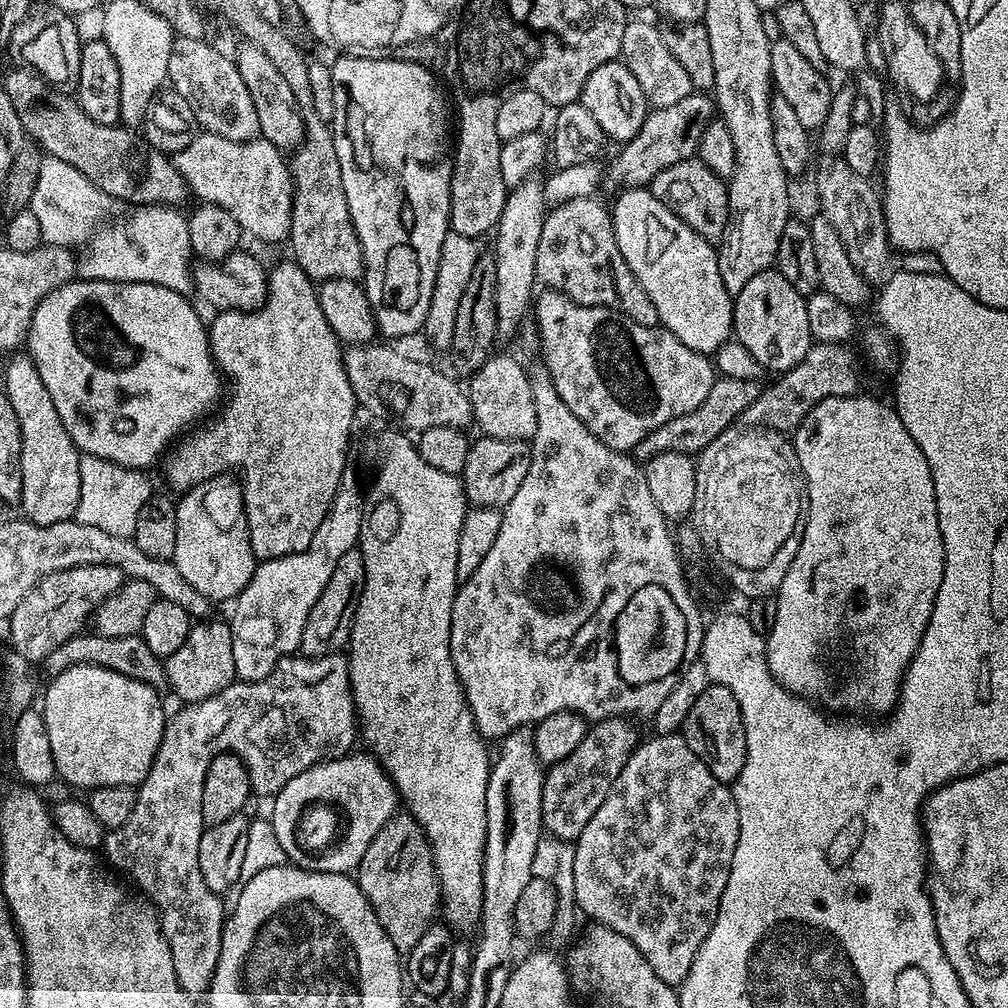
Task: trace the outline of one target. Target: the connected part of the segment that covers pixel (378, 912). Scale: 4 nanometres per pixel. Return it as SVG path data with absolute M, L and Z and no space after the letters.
M397 811L396 815L388 819L386 826L378 830L374 842L370 842L370 846L366 846L366 854L362 854L360 867L356 869L354 879L370 902L382 930L386 930L386 938L394 942L397 952L401 954L407 954L414 946L418 946L422 934L430 930L441 911L440 879L436 873L432 847L429 846L420 823L407 811Z

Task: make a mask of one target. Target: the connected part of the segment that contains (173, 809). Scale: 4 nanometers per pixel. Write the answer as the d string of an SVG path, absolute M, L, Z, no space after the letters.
M344 654L287 656L266 678L234 682L202 702L180 706L173 716L171 713L165 719L158 754L146 778L136 788L134 811L122 826L105 835L102 852L113 869L121 868L132 875L131 883L151 900L159 912L160 929L170 946L170 958L174 958L174 974L178 974L178 986L182 986L186 995L207 997L218 966L218 954L222 950L226 919L221 893L210 890L202 879L202 870L198 870L198 842L202 842L206 827L202 818L202 782L206 782L210 762L218 754L233 752L250 774L253 793L260 795L261 792L268 798L282 790L290 778L302 774L302 770L314 767L321 760L349 755L355 740L358 740L356 703L352 697L348 658Z

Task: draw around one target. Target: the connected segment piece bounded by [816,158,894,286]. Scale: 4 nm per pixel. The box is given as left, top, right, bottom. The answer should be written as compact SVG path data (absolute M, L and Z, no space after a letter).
M828 158L816 172L816 196L820 199L819 211L838 230L850 262L873 286L883 285L893 271L894 249L888 240L884 201L881 193L872 189L873 181L862 174L854 174L842 158Z

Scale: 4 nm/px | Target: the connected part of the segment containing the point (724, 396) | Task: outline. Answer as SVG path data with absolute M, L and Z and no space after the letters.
M725 376L713 379L710 394L706 394L706 398L702 398L702 403L694 406L694 410L690 410L690 414L678 414L678 418L670 418L670 422L658 426L658 430L654 430L650 434L646 434L646 438L642 438L642 442L634 449L635 459L647 462L663 452L677 452L695 457L706 446L710 446L710 442L714 442L714 438L718 438L718 434L722 434L739 421L746 406L750 406L750 402L754 402L754 398L758 398L760 390L761 385L755 380L726 378Z

